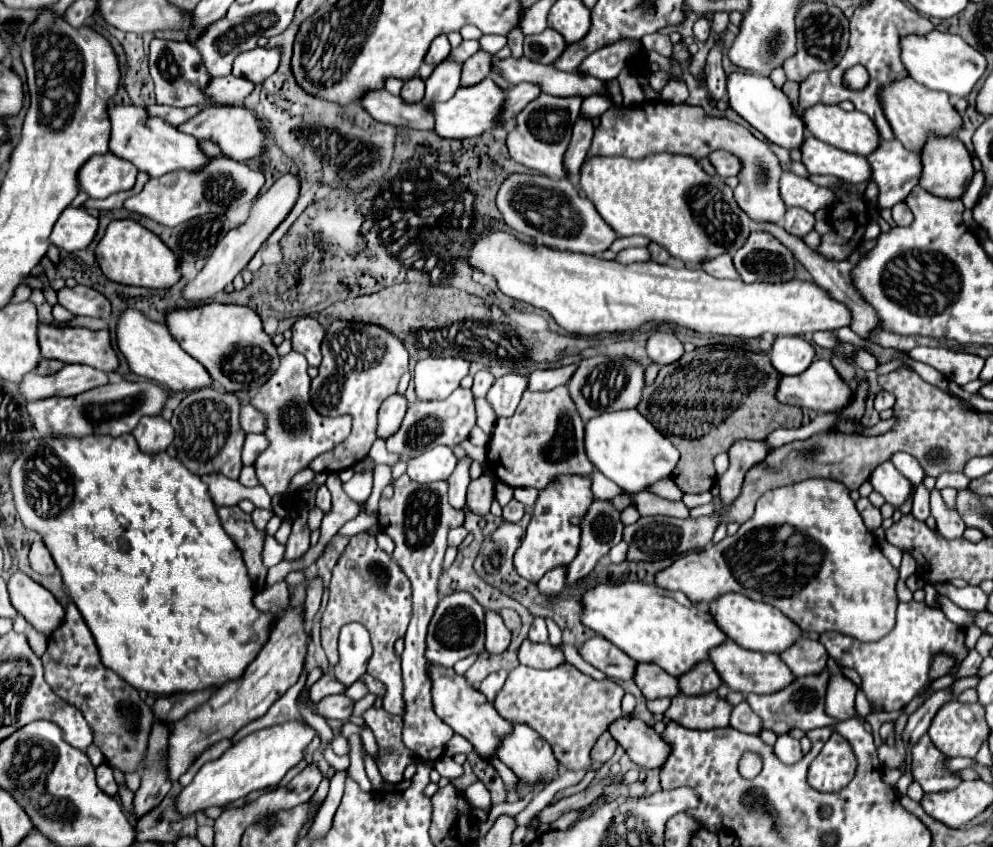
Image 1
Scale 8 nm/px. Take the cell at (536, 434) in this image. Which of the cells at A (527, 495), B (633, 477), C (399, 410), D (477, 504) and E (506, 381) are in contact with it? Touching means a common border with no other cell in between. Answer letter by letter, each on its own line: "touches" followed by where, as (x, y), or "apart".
A: touches (527, 487)
B: touches (583, 448)
C: apart
D: touches (493, 474)
E: touches (516, 406)

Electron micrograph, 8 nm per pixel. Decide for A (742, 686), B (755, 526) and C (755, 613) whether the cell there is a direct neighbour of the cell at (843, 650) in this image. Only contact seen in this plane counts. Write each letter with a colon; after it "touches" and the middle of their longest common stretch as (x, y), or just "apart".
A: apart
B: touches (859, 639)
C: apart

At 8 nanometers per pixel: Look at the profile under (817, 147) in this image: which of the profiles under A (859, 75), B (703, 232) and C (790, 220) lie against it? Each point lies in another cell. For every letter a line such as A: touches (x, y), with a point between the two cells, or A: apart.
A: apart
B: apart
C: apart

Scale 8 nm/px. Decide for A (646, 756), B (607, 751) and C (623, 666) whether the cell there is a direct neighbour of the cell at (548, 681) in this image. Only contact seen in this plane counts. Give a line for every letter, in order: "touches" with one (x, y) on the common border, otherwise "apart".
A: touches (613, 720)
B: touches (594, 744)
C: touches (613, 678)

